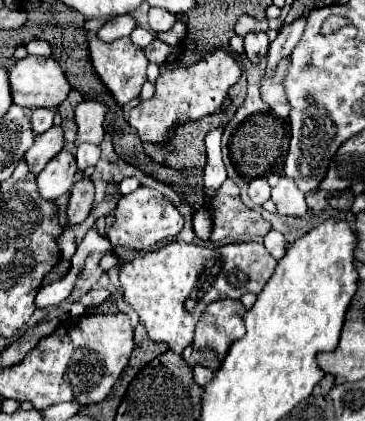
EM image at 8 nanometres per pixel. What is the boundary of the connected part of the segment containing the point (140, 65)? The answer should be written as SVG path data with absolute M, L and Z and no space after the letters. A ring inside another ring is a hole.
M99 36L89 38L89 50L91 50L91 62L95 66L95 72L103 80L103 84L111 90L115 100L125 106L129 100L137 98L141 92L143 82L147 80L147 64L149 60L145 58L143 50L131 42L131 38L117 38L113 42L103 42Z

